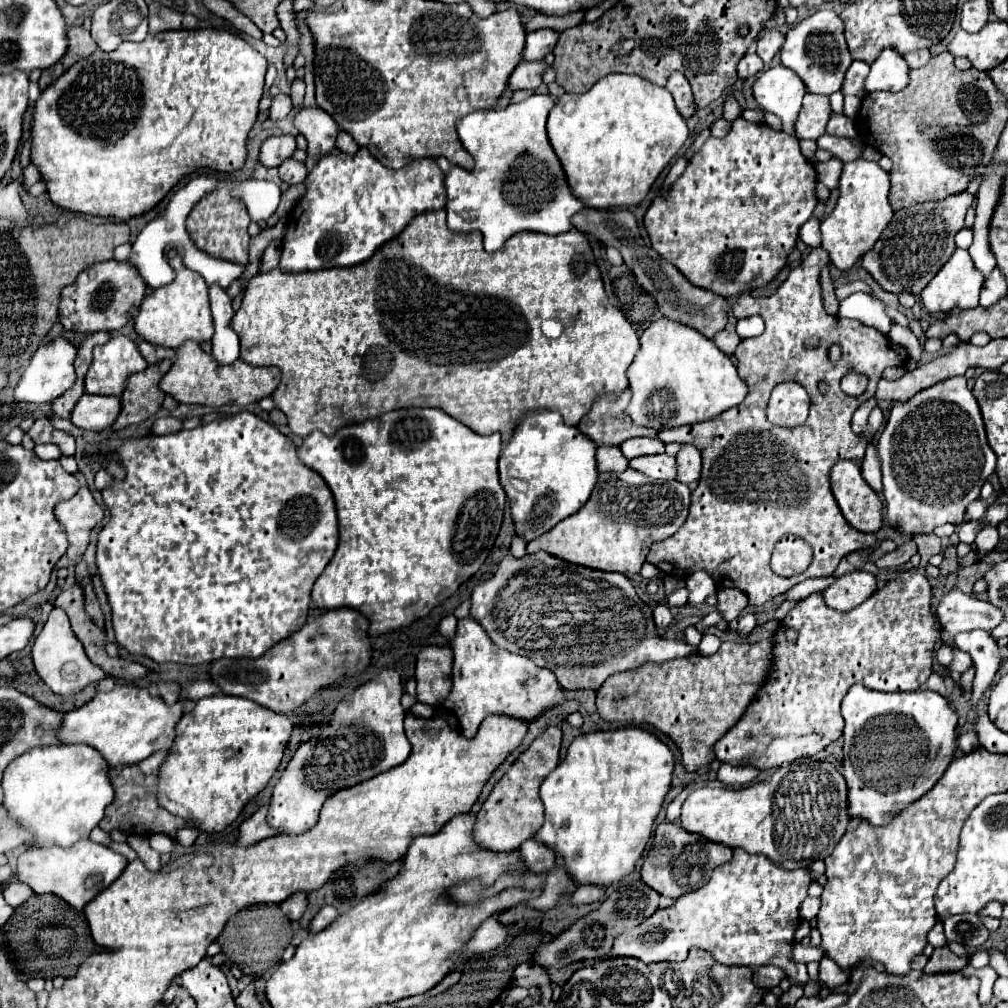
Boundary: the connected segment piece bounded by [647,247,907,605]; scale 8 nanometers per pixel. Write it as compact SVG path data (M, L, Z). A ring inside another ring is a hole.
M815 247L807 255L807 259L789 273L787 281L771 297L755 299L749 293L741 293L737 297L737 301L731 305L735 319L759 315L765 321L763 335L743 339L735 351L735 357L739 357L737 359L739 377L749 387L745 401L737 407L723 411L723 415L717 415L715 419L659 431L659 439L663 443L673 443L673 441L691 443L703 455L703 475L699 479L697 489L691 493L691 507L689 507L687 521L681 525L681 529L675 535L671 535L659 543L655 541L649 549L647 561L653 563L659 571L663 571L671 577L689 577L691 573L705 569L719 583L719 587L741 589L749 597L751 605L761 605L779 593L786 593L793 585L797 585L809 577L833 575L841 557L845 557L851 551L871 547L875 543L875 535L859 533L857 529L849 527L847 519L843 517L843 513L839 511L839 507L831 495L829 471L831 471L833 463L839 459L857 459L857 461L863 459L865 443L851 431L851 415L865 399L873 397L877 381L881 379L881 373L885 367L903 365L907 361L907 349L893 343L889 337L879 335L879 331L859 323L857 319L839 319L835 315L829 315L823 309L819 271L827 263L829 263L827 251L823 251L821 247ZM809 339L817 339L819 341L817 347L809 349L805 345L805 341L809 341ZM831 343L837 343L843 349L843 357L835 365L831 365L831 361L827 359L827 349ZM851 371L863 373L869 377L867 391L859 397L849 397L839 387L841 377ZM783 381L797 381L809 393L811 411L809 411L809 419L805 421L805 425L799 425L793 429L781 429L781 427L767 423L765 403L769 399L771 389ZM817 381L827 383L825 395L819 391ZM783 535L795 535L795 537L807 541L813 549L813 561L807 567L807 571L803 571L801 575L781 577L781 575L775 575L769 567L771 553Z

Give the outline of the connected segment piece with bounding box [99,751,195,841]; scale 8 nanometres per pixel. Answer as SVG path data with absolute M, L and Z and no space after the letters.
M155 751L153 755L149 755L147 759L143 759L137 765L109 769L109 779L111 779L113 789L115 789L115 799L105 809L105 817L99 823L99 827L103 831L109 833L113 829L119 829L127 835L139 835L139 837L151 837L155 833L163 833L163 835L171 837L173 841L177 841L177 831L179 829L183 829L183 827L195 829L193 823L171 815L157 801L157 775L159 775L159 767L167 759L167 755L169 755L169 751Z

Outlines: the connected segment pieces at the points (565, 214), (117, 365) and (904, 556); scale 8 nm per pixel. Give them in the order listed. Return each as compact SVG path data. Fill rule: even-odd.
M535 93L505 109L473 111L457 121L459 139L475 159L475 167L467 171L459 165L451 165L445 173L445 211L451 231L481 231L485 251L493 253L519 231L559 235L573 229L571 217L579 213L585 203L571 193L561 161L547 139L545 119L553 103L549 95Z
M115 335L109 343L95 347L85 375L85 391L119 397L125 389L125 379L143 369L147 369L147 361L141 357L137 345L125 335Z
M903 543L903 545L897 547L895 551L887 553L885 559L877 559L875 565L881 567L881 569L885 569L885 567L897 567L897 565L907 563L915 553L917 553L917 545L915 545L915 543Z

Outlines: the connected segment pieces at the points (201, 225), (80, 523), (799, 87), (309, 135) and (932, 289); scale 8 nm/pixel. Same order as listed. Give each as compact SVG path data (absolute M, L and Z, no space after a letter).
M211 191L207 193L189 213L187 217L187 233L195 247L199 247L203 253L225 259L237 265L249 265L249 213L241 199L231 197L227 193Z
M79 487L71 499L57 503L53 513L67 533L67 557L71 561L79 561L89 545L89 531L103 519L101 505L95 503L87 487Z
M775 65L761 73L753 85L753 97L763 111L775 113L783 121L783 131L795 133L795 119L805 95L803 81L787 67Z
M305 107L295 117L295 127L307 139L309 155L324 155L335 147L337 123L319 107Z
M955 249L951 259L945 263L945 267L929 281L929 285L921 291L921 303L923 307L937 315L951 309L975 309L979 305L979 291L983 287L983 275L975 271L975 265L971 263L971 257L965 249Z

